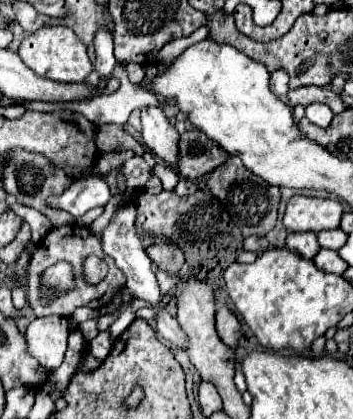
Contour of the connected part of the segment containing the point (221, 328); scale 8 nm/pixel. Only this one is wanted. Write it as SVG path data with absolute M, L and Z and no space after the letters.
M228 307L216 309L216 331L228 347L236 347L240 339L240 321Z

